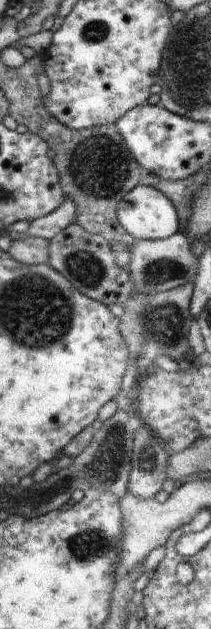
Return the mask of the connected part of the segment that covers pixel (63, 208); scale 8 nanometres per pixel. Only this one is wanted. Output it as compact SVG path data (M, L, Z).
M65 197L55 211L30 222L26 234L50 240L68 225L75 223L75 211L75 203L69 197Z

